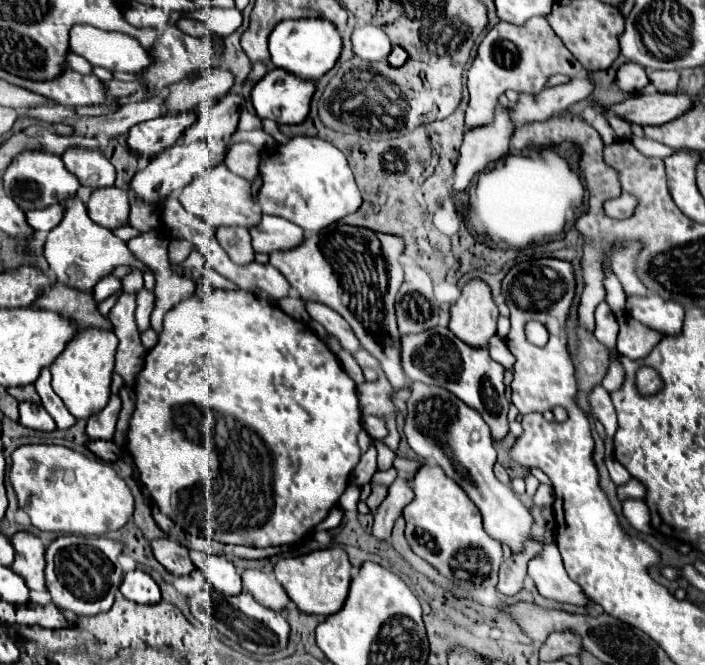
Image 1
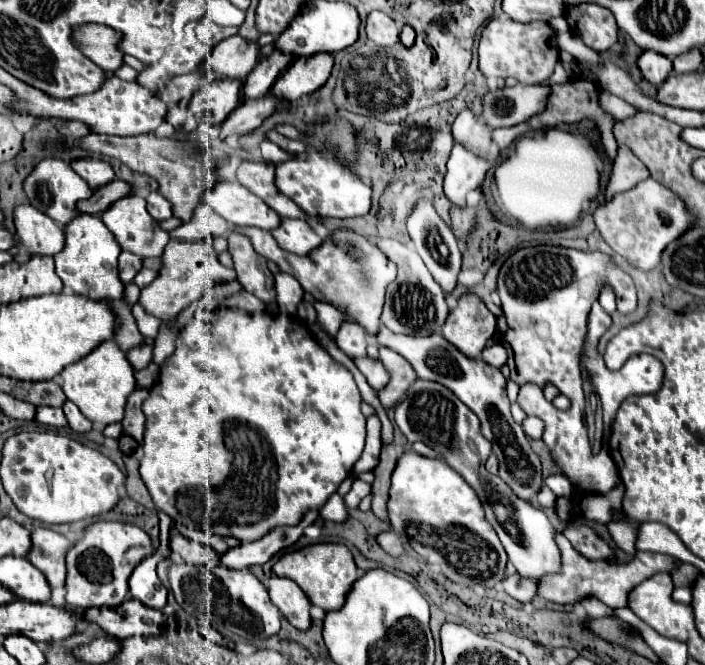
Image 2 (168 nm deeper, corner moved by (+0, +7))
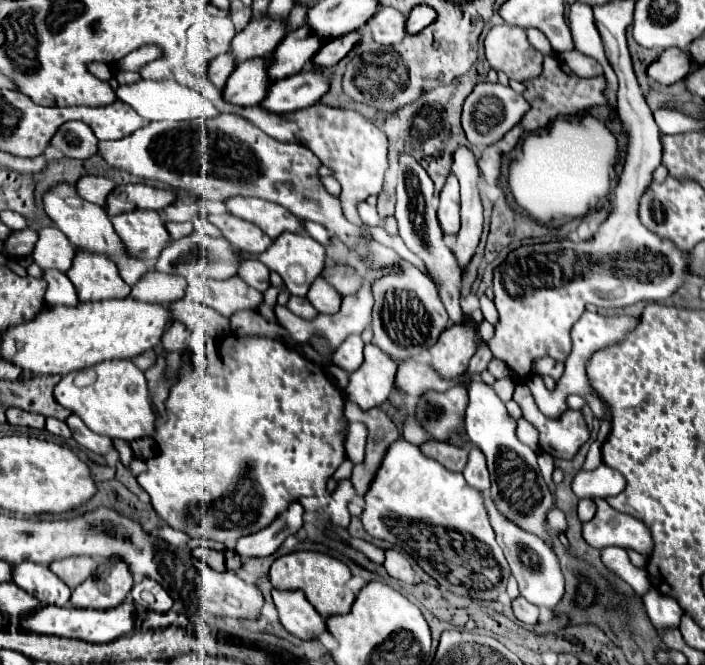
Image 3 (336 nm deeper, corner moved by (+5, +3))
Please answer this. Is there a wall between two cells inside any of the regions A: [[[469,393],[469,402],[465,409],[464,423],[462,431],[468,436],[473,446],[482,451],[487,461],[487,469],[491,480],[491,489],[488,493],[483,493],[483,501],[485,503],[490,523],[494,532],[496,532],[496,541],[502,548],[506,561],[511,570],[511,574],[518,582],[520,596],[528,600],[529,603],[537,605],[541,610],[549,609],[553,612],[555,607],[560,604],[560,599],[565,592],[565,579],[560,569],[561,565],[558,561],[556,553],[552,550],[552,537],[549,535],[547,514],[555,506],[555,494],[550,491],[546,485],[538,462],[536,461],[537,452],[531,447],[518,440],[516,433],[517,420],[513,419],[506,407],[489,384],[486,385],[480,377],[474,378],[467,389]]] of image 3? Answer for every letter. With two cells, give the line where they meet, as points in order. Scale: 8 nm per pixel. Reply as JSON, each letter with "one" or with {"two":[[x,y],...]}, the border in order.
{"A":{"two":[[488,493],[493,505],[502,515],[527,532],[532,532],[539,536],[551,548]]}}

